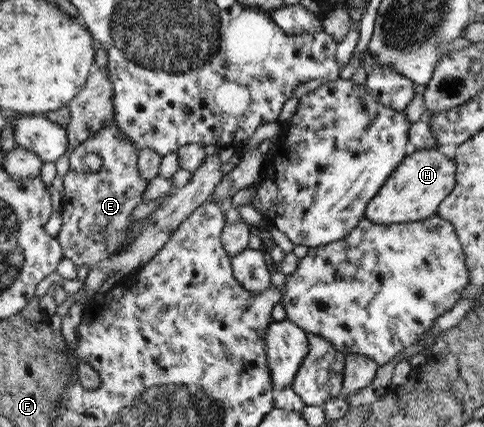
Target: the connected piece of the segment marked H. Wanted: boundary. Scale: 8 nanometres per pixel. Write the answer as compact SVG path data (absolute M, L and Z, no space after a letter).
M438 148L412 150L404 158L401 171L389 179L389 183L381 186L381 195L369 204L369 211L365 210L364 217L377 225L390 223L409 223L421 221L436 215L443 201L452 193L456 186L456 162L439 152Z

